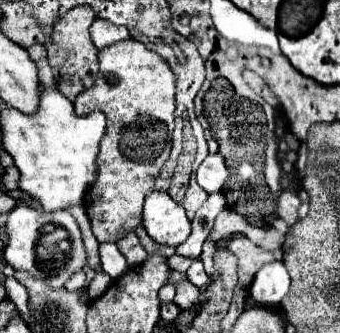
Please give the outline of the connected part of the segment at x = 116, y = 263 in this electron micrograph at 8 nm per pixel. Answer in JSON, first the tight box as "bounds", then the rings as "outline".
{"bounds":[99,243,129,279],"outline":[[[115,243],[99,245],[99,255],[101,255],[101,269],[109,273],[111,279],[119,279],[129,269],[123,253],[117,249]]]}

